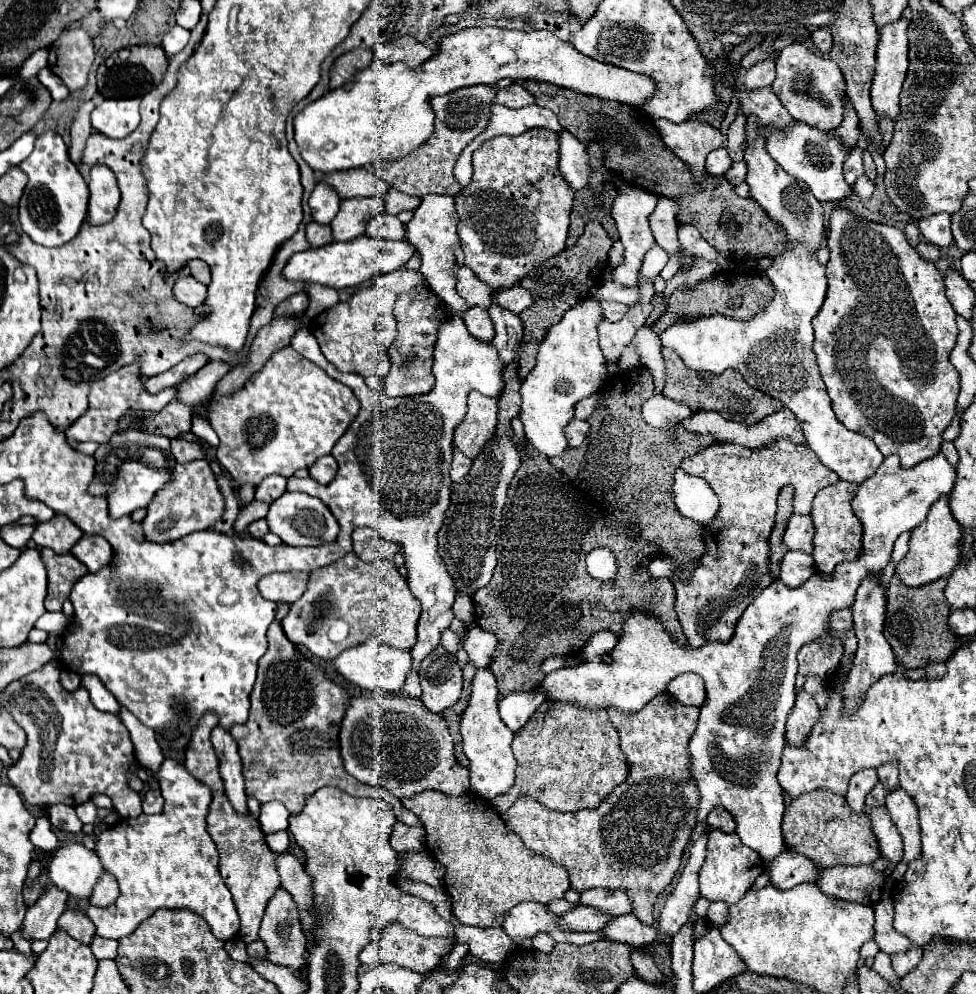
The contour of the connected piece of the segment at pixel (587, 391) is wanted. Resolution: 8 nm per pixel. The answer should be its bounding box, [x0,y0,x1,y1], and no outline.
[519,311,605,457]

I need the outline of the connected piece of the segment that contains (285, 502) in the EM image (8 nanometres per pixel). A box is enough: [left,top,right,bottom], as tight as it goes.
[267,493,339,545]

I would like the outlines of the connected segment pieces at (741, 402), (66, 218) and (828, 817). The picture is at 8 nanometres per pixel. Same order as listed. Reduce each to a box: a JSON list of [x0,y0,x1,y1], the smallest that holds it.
[[663,347,783,425],[19,131,89,247],[781,789,879,869]]

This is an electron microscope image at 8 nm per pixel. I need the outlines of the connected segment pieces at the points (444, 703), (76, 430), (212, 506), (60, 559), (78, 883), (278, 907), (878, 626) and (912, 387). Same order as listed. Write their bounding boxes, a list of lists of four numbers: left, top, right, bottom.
[[419,645,463,713],[67,363,175,443],[141,459,225,543],[41,549,87,611],[47,843,105,899],[259,889,307,977],[843,577,899,711],[813,209,959,468]]

